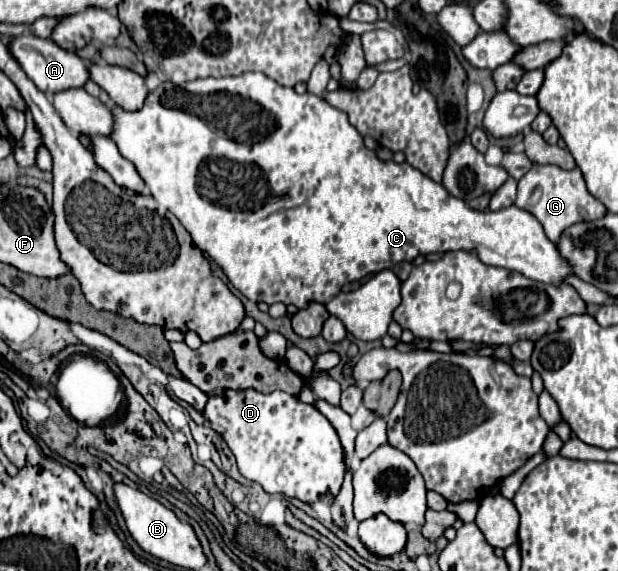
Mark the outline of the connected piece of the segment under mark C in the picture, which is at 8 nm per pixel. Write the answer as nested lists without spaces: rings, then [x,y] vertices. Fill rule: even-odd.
[[[243,73],[237,77],[205,77],[205,79],[195,79],[187,81],[181,85],[175,83],[161,83],[149,97],[145,99],[145,107],[137,113],[127,113],[121,111],[117,105],[113,105],[113,115],[117,119],[117,127],[111,135],[111,139],[117,143],[121,155],[129,159],[141,179],[145,181],[151,197],[165,209],[169,209],[181,225],[191,233],[193,243],[207,253],[211,259],[217,261],[217,265],[223,269],[223,273],[229,277],[231,285],[241,291],[247,299],[259,303],[265,301],[267,305],[271,303],[293,303],[295,307],[303,309],[309,305],[309,301],[317,303],[327,303],[333,295],[339,293],[339,289],[345,283],[359,281],[367,275],[375,275],[383,269],[393,269],[401,261],[413,261],[417,255],[427,255],[427,253],[445,253],[445,251],[477,251],[477,257],[487,263],[487,265],[499,265],[499,267],[509,267],[513,271],[523,273],[529,279],[541,281],[541,283],[563,283],[563,277],[569,275],[569,267],[561,263],[561,255],[557,255],[555,243],[551,243],[537,219],[529,215],[527,211],[521,211],[519,207],[505,207],[499,211],[477,211],[465,205],[463,199],[449,195],[449,191],[441,185],[431,181],[427,175],[421,171],[413,169],[409,163],[395,163],[395,161],[381,161],[377,159],[375,151],[367,149],[363,145],[363,137],[357,133],[357,129],[349,123],[347,115],[335,107],[331,107],[325,99],[303,93],[297,95],[295,89],[291,87],[281,87],[277,81],[267,77],[265,73]],[[263,121],[273,123],[273,131],[269,131],[263,137]]]

